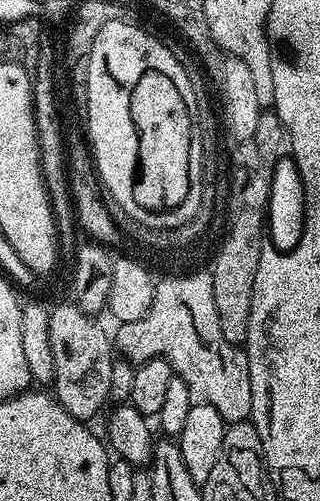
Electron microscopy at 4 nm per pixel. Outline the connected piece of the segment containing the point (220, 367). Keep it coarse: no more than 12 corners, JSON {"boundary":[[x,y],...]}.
{"boundary":[[166,281],[115,327],[133,363],[164,357],[194,403],[252,416],[243,348],[219,342],[214,284]]}

